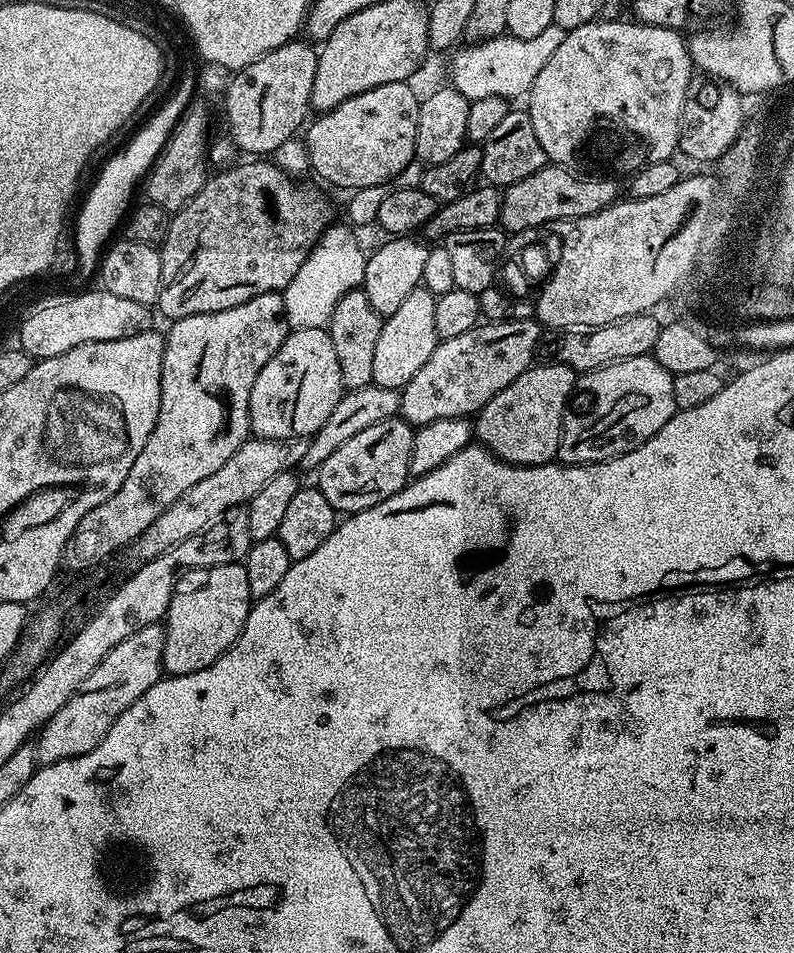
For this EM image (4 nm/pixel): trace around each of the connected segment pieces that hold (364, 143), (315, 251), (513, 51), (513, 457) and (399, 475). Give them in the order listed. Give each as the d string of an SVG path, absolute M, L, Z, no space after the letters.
M407 82L374 86L374 90L366 90L362 94L354 94L354 98L346 98L346 102L334 106L334 110L317 115L317 120L313 119L303 133L302 139L308 147L311 171L316 171L326 183L333 184L336 188L348 188L347 190L395 181L400 172L416 160L419 109L420 102L416 100Z
M333 223L325 230L316 247L310 250L306 262L298 266L298 274L294 274L294 278L290 278L284 288L284 317L288 320L289 329L327 329L334 314L334 306L347 292L363 285L368 261L366 248L360 245L359 238L351 232L353 229L347 223L344 224Z
M552 25L535 38L519 39L505 34L463 45L452 54L454 56L448 64L451 85L469 101L486 97L502 97L507 100L514 99L514 96L523 97L566 36L564 28Z
M559 362L527 368L506 390L494 394L474 420L474 436L483 447L507 464L538 466L551 464L560 454L560 435L568 395L577 387L578 376L570 366Z
M393 418L361 430L354 438L342 442L315 473L315 483L320 492L326 494L326 502L330 502L337 513L351 514L378 506L386 498L398 494L410 480L408 467L413 435L413 425L403 418Z

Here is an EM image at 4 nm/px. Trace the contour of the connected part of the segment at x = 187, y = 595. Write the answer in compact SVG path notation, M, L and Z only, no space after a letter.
M243 563L219 564L216 568L208 568L206 575L208 577L197 588L189 592L177 591L168 603L168 615L162 621L163 671L167 675L181 676L206 670L206 666L235 644L252 609L254 601Z

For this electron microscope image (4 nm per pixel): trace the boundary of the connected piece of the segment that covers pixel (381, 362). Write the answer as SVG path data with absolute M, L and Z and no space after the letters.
M422 286L410 290L410 294L381 323L380 333L378 334L378 343L374 349L374 372L372 374L372 383L383 388L395 388L402 390L430 362L430 354L434 354L438 343L438 337L434 330L434 306L436 297L431 296Z

